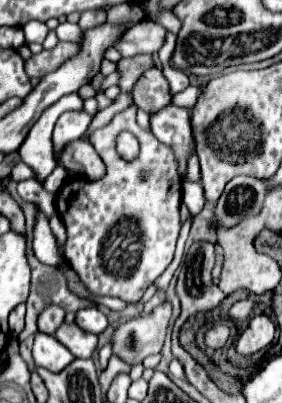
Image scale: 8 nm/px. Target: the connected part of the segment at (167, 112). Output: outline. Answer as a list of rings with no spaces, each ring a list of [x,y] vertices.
[[[168,105],[160,109],[158,113],[150,115],[150,125],[152,125],[152,133],[156,135],[156,139],[172,147],[176,161],[178,161],[178,171],[184,177],[188,157],[196,153],[194,135],[190,129],[190,111],[180,109],[176,105]]]

